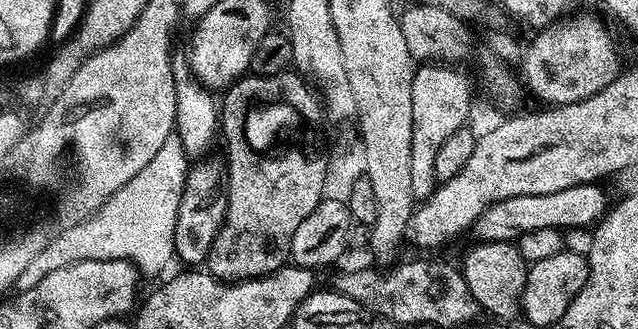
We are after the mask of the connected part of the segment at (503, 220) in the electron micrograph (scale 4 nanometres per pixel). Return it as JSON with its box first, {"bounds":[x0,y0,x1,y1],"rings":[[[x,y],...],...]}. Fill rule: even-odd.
{"bounds":[474,182,610,242],"rings":[[[587,182],[574,188],[562,188],[562,192],[546,192],[538,196],[510,196],[510,200],[488,206],[482,216],[478,216],[474,227],[474,234],[477,234],[475,237],[487,242],[516,242],[523,234],[534,232],[537,228],[576,232],[581,228],[595,227],[610,209],[608,194],[602,187],[603,185],[595,182]]]}

